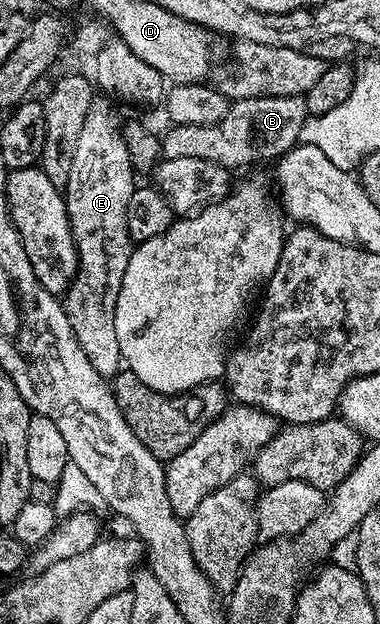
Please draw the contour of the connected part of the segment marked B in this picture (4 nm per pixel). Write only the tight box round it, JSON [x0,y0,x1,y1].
[160,96,308,171]

